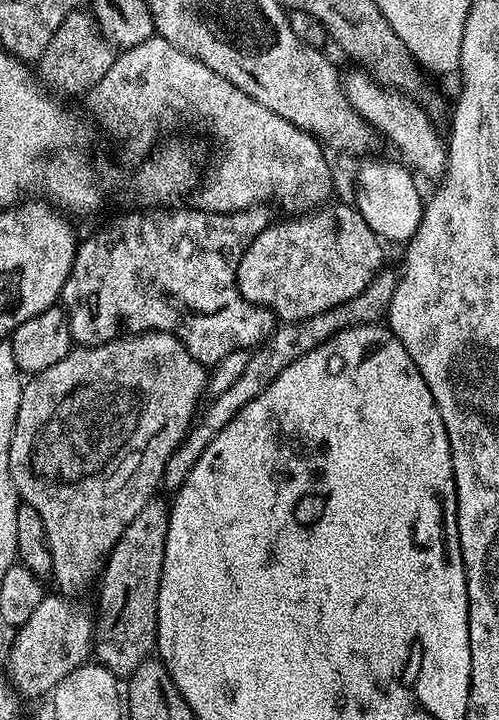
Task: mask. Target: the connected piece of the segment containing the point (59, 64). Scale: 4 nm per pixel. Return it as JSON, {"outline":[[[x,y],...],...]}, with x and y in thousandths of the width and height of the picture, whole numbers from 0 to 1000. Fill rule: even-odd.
{"outline":[[[154,14],[124,25],[124,36],[108,42],[108,53],[100,53],[92,69],[84,69],[76,106],[106,129],[166,135],[220,99],[234,76],[234,68],[202,47],[182,15]]]}

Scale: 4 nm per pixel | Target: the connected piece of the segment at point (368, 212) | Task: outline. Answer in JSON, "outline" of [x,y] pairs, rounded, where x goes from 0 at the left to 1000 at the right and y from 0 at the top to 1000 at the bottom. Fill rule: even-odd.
{"outline":[[[737,222],[723,231],[713,244],[709,286],[764,335],[814,336],[838,319],[838,308],[846,308],[852,279],[846,272],[842,278],[842,267],[834,263],[836,246],[808,226],[788,222]]]}

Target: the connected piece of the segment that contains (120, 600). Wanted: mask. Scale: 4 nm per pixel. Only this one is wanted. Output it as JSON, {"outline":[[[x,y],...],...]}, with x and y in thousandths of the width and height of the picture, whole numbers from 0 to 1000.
{"outline":[[[309,692],[285,703],[283,711],[244,736],[244,747],[224,760],[224,768],[204,790],[198,807],[200,840],[188,844],[188,917],[234,942],[255,942],[277,931],[283,919],[299,915],[313,899],[313,849],[317,847],[317,819],[325,808],[325,781],[333,769],[333,742],[337,740],[339,696]]]}

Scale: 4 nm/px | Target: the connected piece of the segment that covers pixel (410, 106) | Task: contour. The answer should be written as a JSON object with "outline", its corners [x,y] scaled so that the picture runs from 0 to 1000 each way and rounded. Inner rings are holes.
{"outline":[[[713,92],[703,96],[707,100],[691,99],[685,106],[689,129],[709,154],[727,163],[756,185],[770,188],[786,197],[788,203],[802,210],[800,221],[836,246],[852,244],[868,253],[888,246],[890,238],[898,233],[898,201],[888,188],[874,185],[874,178],[858,164],[852,149],[812,133],[808,128],[796,128],[790,122],[772,122],[747,108],[739,100]]]}

